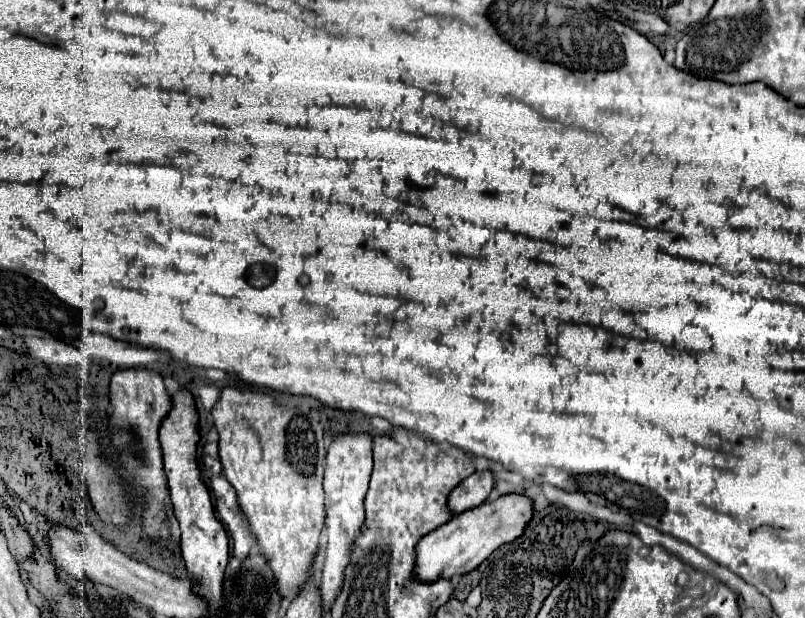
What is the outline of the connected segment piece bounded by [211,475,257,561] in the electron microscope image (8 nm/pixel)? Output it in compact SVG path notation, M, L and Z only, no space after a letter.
M223 475L211 477L211 489L213 489L215 499L217 499L219 517L225 523L225 527L229 529L229 533L231 533L231 537L235 541L233 553L235 553L235 557L239 557L243 561L243 557L249 555L249 551L255 547L257 541L251 535L243 513L239 511L241 507L237 505L237 493Z

